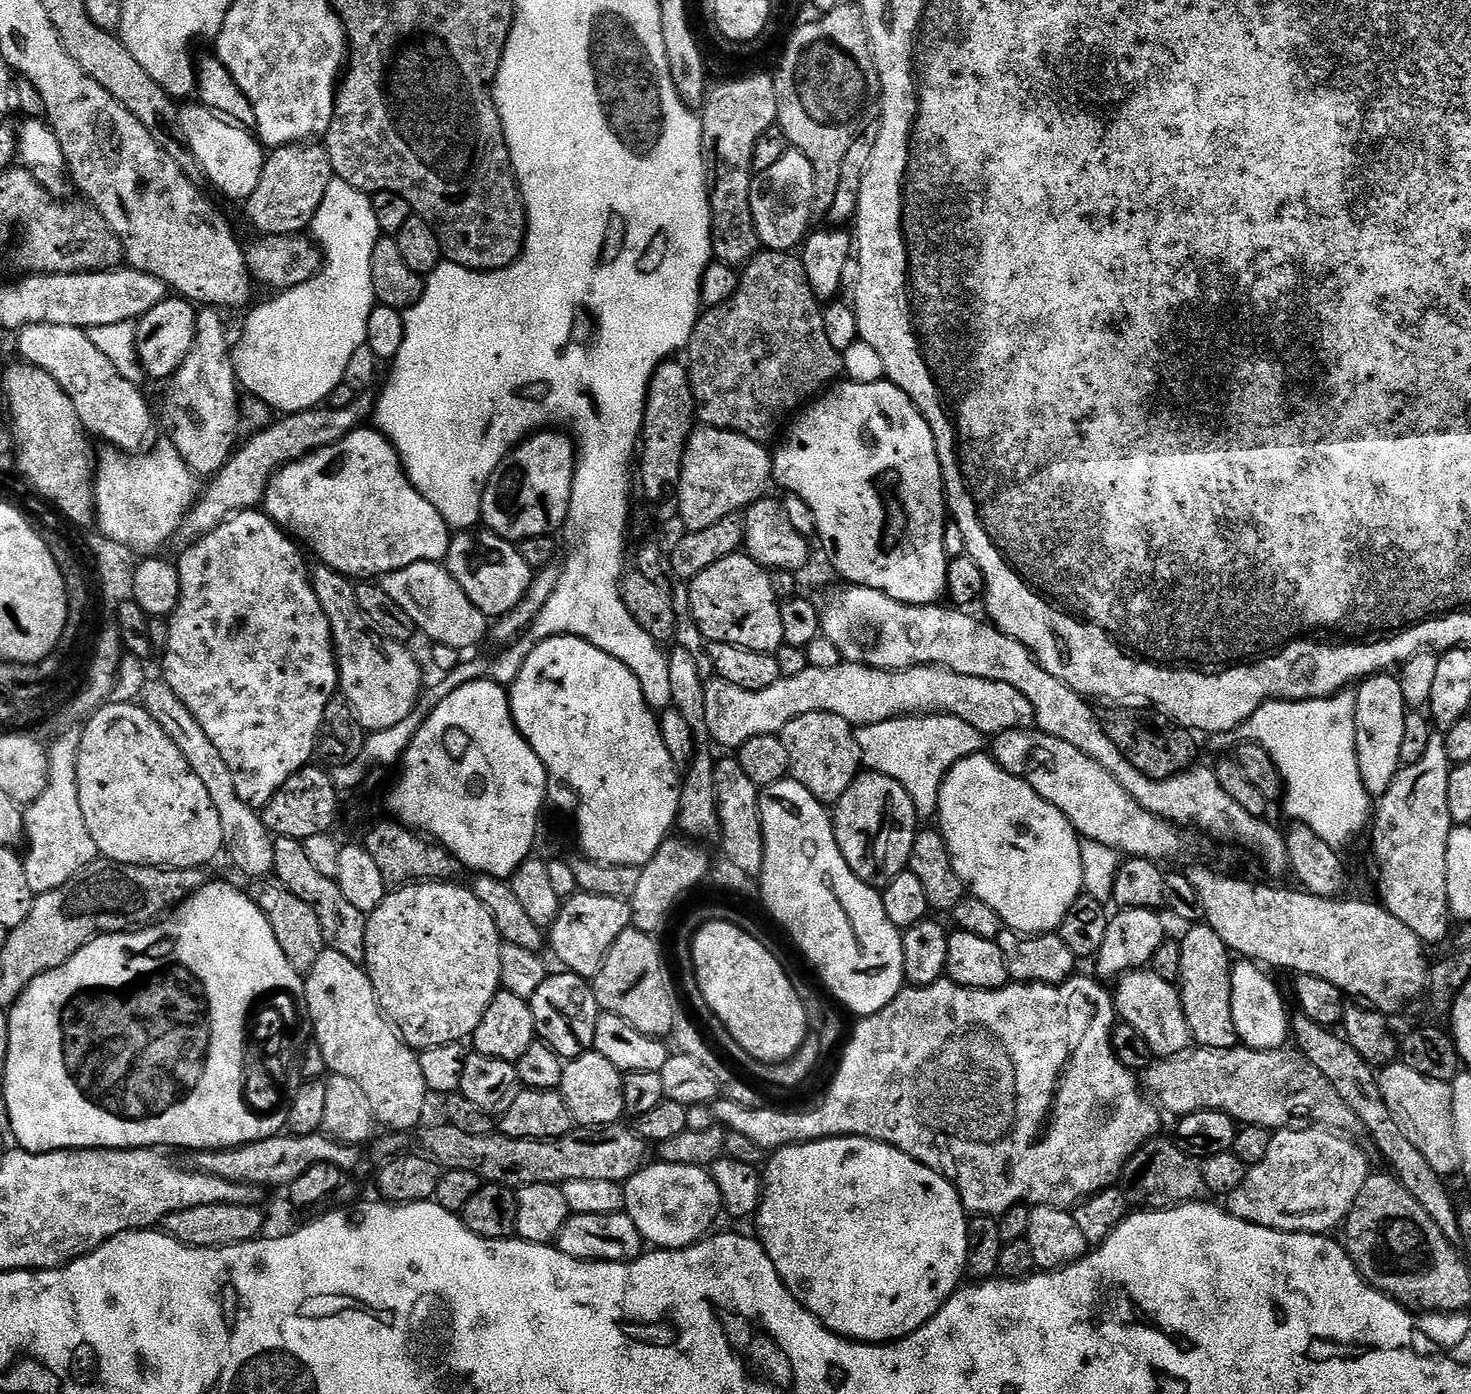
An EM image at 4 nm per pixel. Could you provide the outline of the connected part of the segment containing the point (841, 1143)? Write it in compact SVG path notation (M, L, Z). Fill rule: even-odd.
M832 1136L828 1140L812 1140L808 1144L782 1148L767 1161L764 1197L760 1200L760 1210L754 1217L754 1223L755 1235L770 1262L774 1262L774 1270L778 1270L790 1294L794 1294L794 1298L798 1298L798 1302L802 1302L810 1314L817 1316L831 1332L846 1340L854 1340L857 1344L890 1344L931 1322L953 1292L961 1287L960 1279L966 1276L968 1266L969 1219L956 1187L942 1174L930 1170L930 1166L922 1166L922 1162L910 1158L910 1154L877 1140L867 1140L864 1136Z

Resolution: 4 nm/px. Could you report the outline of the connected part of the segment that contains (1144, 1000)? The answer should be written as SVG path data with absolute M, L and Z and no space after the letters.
M1137 970L1119 977L1116 986L1114 1003L1117 1017L1123 1023L1134 1026L1134 1030L1138 1030L1142 1038L1146 1038L1153 1057L1171 1058L1193 1047L1192 1031L1186 1022L1177 985L1166 982L1166 978L1158 978L1158 974L1151 970Z

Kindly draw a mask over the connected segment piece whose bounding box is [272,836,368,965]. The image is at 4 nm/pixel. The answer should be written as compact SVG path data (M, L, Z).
M277 836L273 839L272 845L274 846L272 870L275 879L283 888L290 890L290 894L302 898L302 902L306 902L306 906L310 906L314 914L318 914L325 945L338 954L346 954L350 962L363 965L366 954L366 926L368 925L366 913L357 910L355 906L350 906L346 894L342 894L336 881L326 878L326 874L320 873L311 864L310 858L306 858L306 850L301 841Z

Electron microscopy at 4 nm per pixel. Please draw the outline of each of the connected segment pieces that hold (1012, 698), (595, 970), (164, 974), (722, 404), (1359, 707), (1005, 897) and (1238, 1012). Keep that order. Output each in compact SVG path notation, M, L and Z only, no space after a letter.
M842 662L830 670L807 668L802 674L785 676L766 690L742 690L730 682L713 678L705 683L706 726L713 741L724 748L738 750L755 736L775 736L794 718L802 714L825 712L838 714L848 724L863 726L881 724L901 716L917 714L947 714L970 722L974 730L995 738L1001 732L1033 727L1036 715L1030 698L1006 682L974 678L958 674L949 668L925 664L922 668L907 668L902 672L887 672L868 668L865 664Z
M579 891L563 901L560 913L550 929L550 952L561 960L563 967L575 976L591 981L602 970L618 934L632 927L632 906L618 898L598 898L598 894Z
M206 882L193 896L175 909L171 918L149 924L147 928L137 928L134 932L115 932L96 936L74 958L62 966L34 978L30 986L12 1005L7 1013L10 1042L6 1058L6 1078L4 1088L4 1108L12 1123L12 1132L21 1149L25 1152L63 1152L82 1148L188 1148L187 1150L211 1150L214 1148L237 1148L243 1144L253 1144L271 1136L283 1133L286 1128L285 1113L276 1110L270 1116L259 1116L252 1112L246 1102L242 1102L242 1026L248 1013L248 1004L258 1000L276 1000L281 1005L292 1000L294 1006L308 1006L304 993L305 977L290 966L270 922L247 891L232 884L212 884Z
M761 250L757 252L756 257L743 265L740 272L740 285L734 294L734 298L730 298L728 304L707 309L700 319L696 321L696 329L686 349L687 356L686 364L690 369L691 388L695 400L695 419L701 425L709 428L721 428L727 432L737 432L763 445L767 445L768 440L774 439L773 441L775 441L782 432L780 423L784 419L787 421L797 410L803 409L813 398L819 397L833 382L839 381L844 370L843 355L838 350L834 350L834 346L830 346L830 341L828 341L826 326L824 325L824 308L821 301L817 300L814 290L810 290L810 282L806 278L804 261L799 255L792 252Z
M1381 674L1363 681L1356 692L1356 753L1362 782L1368 795L1373 798L1384 796L1400 773L1402 733L1405 727L1406 705L1399 679L1392 674Z
M977 754L962 758L962 762L958 762L946 774L940 787L939 820L938 830L944 836L948 852L952 855L952 865L958 878L962 878L965 889L971 895L982 898L982 902L986 902L986 906L990 906L998 913L998 918L1002 918L1005 929L1026 936L1042 936L1046 932L1056 932L1059 929L1061 922L1064 921L1070 910L1070 906L1074 906L1076 899L1084 892L1084 870L1082 850L1080 849L1081 837L1078 835L1076 827L1057 808L1050 806L1050 802L1043 800L1025 780L1021 780L1018 776L1011 776L1009 772L1002 770L1002 766L998 766L998 762L992 759L991 755Z
M1246 959L1232 966L1232 1005L1234 1006L1234 1028L1238 1030L1240 1044L1254 1050L1284 1048L1290 1040L1288 1008L1280 988L1267 976L1261 965Z

